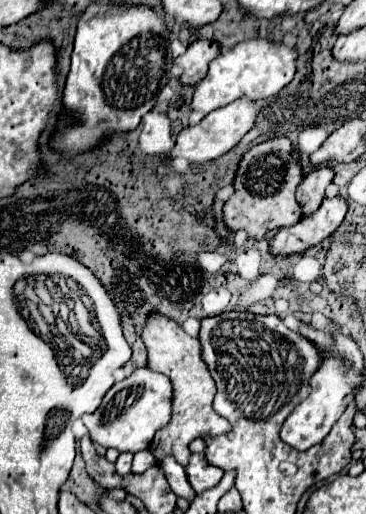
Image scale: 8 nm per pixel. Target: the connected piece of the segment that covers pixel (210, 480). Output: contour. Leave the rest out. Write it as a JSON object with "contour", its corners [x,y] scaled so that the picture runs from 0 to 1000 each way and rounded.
{"contour":[[[522,881],[505,920],[511,920],[511,932],[533,959],[587,947],[609,928],[609,916],[598,909],[577,909],[555,881]]]}

